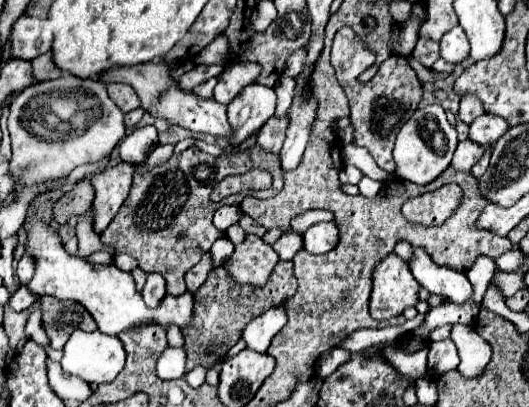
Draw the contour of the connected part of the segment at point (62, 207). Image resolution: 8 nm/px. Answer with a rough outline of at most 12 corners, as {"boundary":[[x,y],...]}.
{"boundary":[[79,180],[53,204],[53,218],[65,224],[93,204],[93,186]]}

